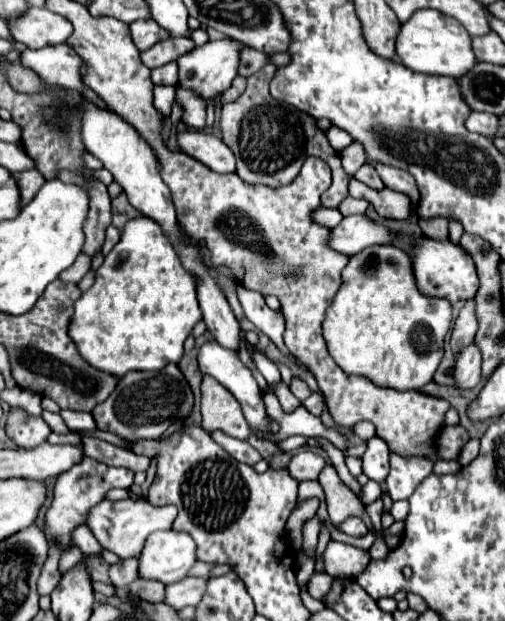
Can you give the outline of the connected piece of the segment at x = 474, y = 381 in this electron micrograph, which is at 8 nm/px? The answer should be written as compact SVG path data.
M476 344L468 346L464 354L460 354L454 366L454 386L460 390L470 390L480 384L480 350Z

